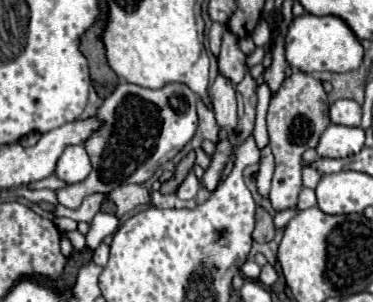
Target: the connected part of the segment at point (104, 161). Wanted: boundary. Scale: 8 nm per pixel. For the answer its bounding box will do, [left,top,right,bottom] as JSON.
[57,84,197,208]

